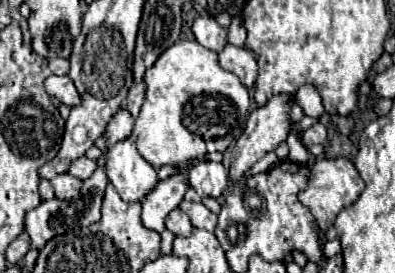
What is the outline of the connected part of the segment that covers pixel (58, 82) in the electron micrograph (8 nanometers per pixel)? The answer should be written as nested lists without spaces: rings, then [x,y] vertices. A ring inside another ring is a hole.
[[[49,76],[45,80],[45,88],[51,96],[55,96],[59,102],[67,106],[77,106],[77,102],[81,102],[73,82],[67,76]]]

